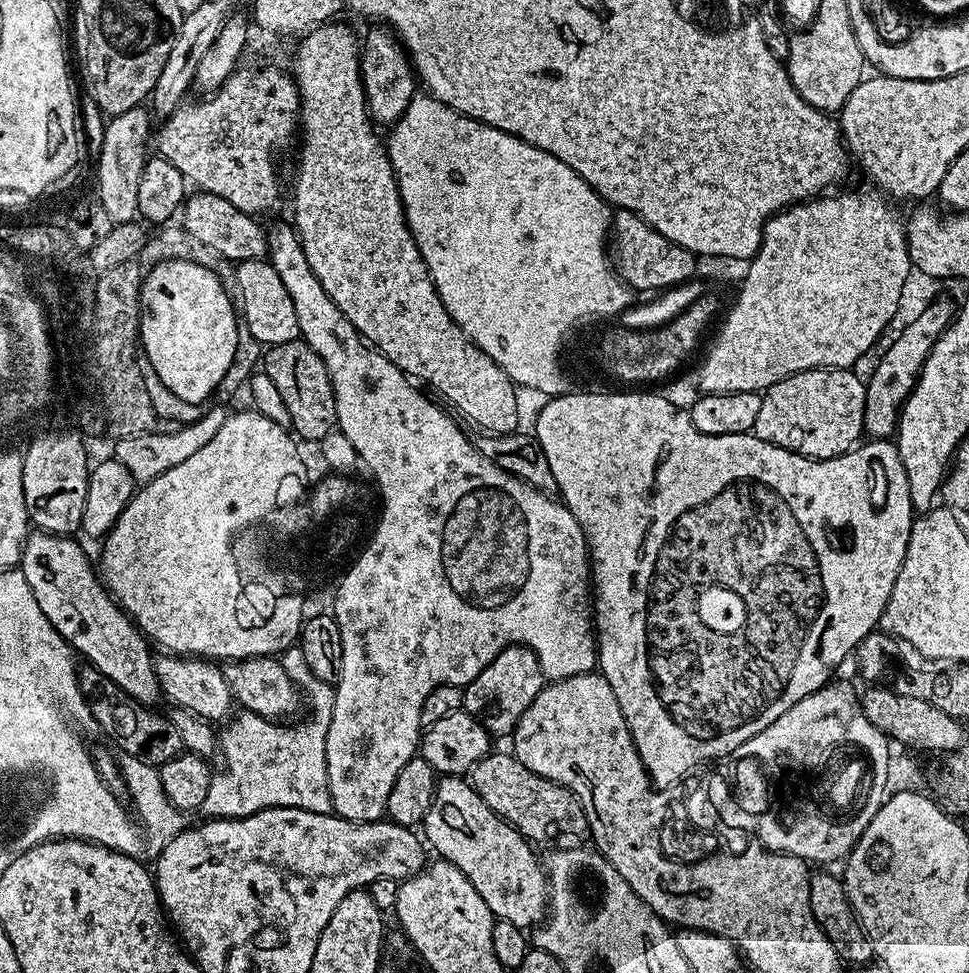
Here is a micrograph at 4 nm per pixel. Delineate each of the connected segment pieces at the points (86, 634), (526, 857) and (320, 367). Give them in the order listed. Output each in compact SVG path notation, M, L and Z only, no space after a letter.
M33 531L24 542L24 552L20 555L19 571L23 572L42 614L50 618L50 626L62 634L64 641L81 657L85 656L91 667L97 668L109 684L117 684L129 701L140 706L156 706L161 703L160 683L154 670L154 652L143 632L129 620L124 609L112 599L104 587L97 569L88 561L88 556L75 544L75 539L67 536L52 536L49 532Z
M446 776L437 783L436 796L422 821L422 836L442 860L449 860L482 894L496 920L532 930L548 911L548 877L545 865L532 853L533 845L516 828L490 810L467 779Z
M297 338L290 342L271 345L263 353L262 371L273 380L275 388L282 394L286 402L286 410L290 410L291 431L301 441L304 439L319 442L328 432L337 427L336 399L330 374L322 358L314 354L314 350L304 339Z

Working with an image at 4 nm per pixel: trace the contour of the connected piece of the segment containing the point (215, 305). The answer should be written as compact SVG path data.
M167 260L147 269L140 286L139 309L138 344L143 355L148 356L150 365L154 366L158 378L171 394L176 394L185 403L203 405L204 399L219 389L222 378L236 357L241 325L238 323L233 297L222 290L222 282L218 282L218 278L214 278L206 266L185 260Z

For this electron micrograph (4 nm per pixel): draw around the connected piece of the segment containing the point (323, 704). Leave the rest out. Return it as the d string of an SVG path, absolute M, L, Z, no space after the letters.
M298 646L279 653L278 659L282 670L300 689L308 717L301 724L292 724L296 722L277 722L253 712L237 711L218 736L222 756L224 752L224 769L217 771L210 782L202 809L205 817L238 820L267 808L332 812L326 774L326 734L334 714L335 687L310 670L306 654Z

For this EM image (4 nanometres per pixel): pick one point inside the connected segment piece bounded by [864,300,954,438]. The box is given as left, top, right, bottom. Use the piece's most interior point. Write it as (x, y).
(894, 378)

